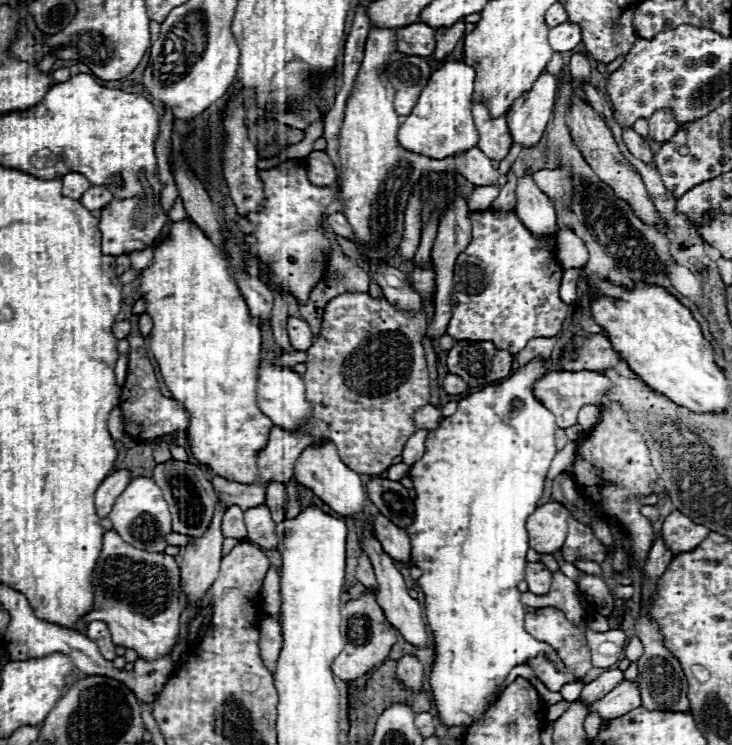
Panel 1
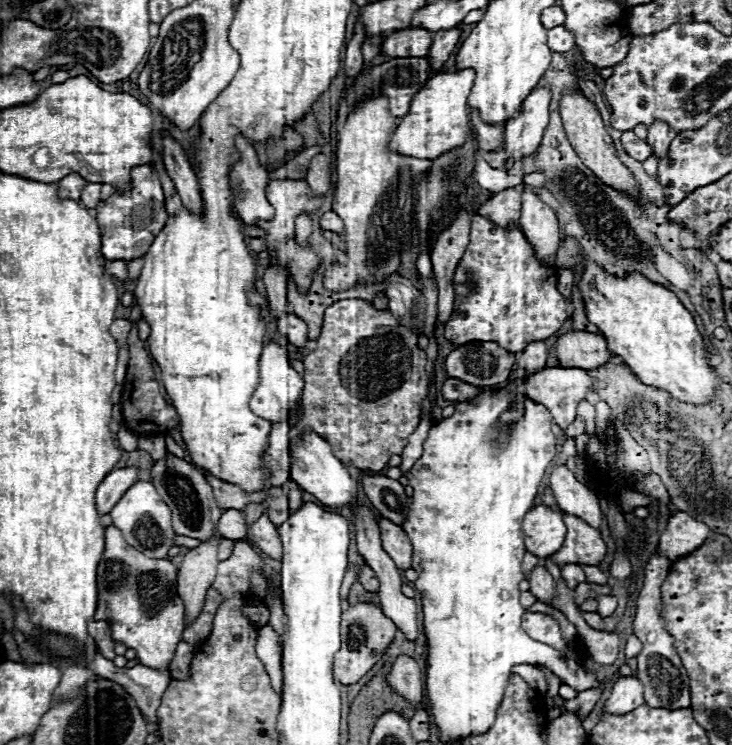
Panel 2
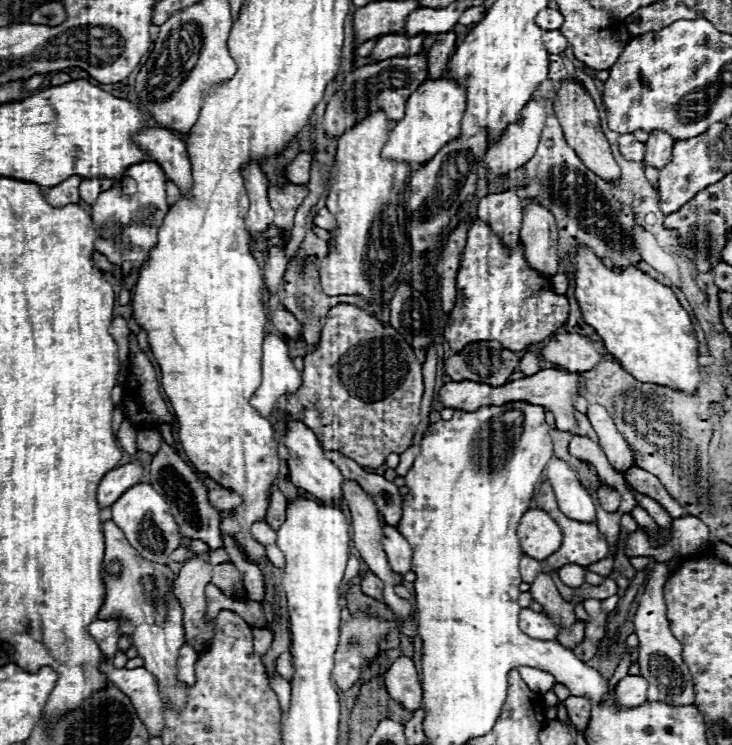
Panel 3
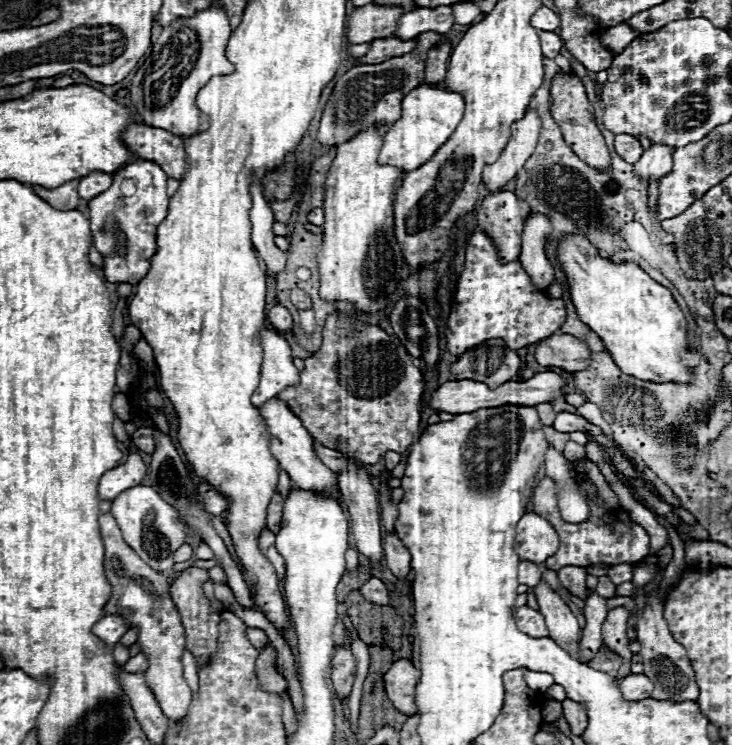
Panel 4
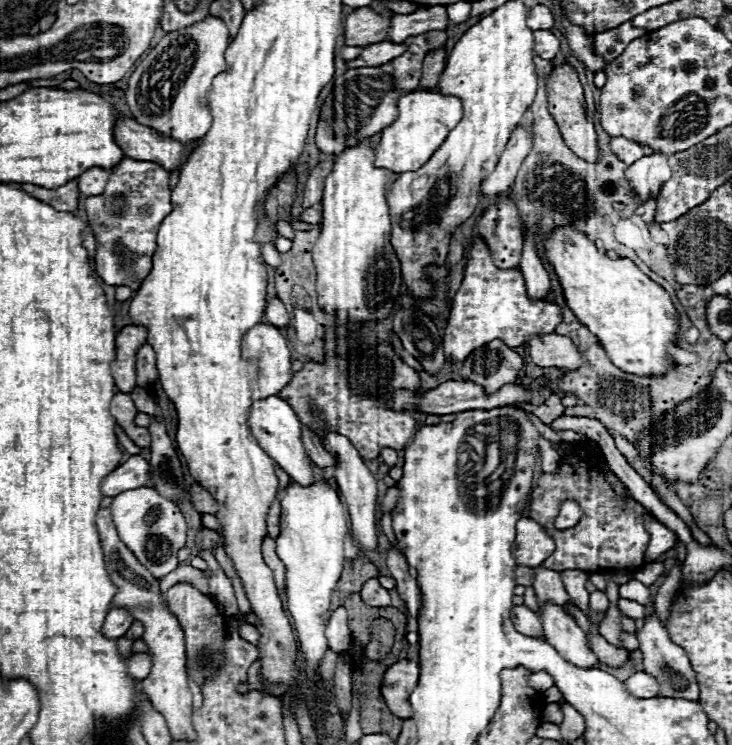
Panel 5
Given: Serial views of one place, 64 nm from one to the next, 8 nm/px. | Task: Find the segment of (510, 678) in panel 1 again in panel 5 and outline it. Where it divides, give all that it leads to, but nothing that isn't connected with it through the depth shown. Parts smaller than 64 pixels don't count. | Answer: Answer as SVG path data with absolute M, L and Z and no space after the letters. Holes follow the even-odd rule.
M532 672L530 674L530 686L534 688L534 690L538 690L538 692L544 692L544 690L548 690L554 682L552 682L552 678L546 674L546 672Z

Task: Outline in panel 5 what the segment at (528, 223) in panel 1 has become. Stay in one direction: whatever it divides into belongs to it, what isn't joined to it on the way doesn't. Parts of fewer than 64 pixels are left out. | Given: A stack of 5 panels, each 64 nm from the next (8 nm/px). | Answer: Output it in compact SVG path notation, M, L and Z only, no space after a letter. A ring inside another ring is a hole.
M526 234L524 252L522 252L518 268L524 274L530 298L542 298L544 300L548 290L550 290L550 274L544 268L544 262L542 262L542 258L538 254L536 234Z

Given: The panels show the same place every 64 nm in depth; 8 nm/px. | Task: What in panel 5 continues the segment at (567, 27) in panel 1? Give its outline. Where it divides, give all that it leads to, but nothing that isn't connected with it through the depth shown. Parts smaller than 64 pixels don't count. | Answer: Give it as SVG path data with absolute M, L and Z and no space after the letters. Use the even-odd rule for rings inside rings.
M536 30L536 54L544 60L552 60L560 50L560 40L550 30Z

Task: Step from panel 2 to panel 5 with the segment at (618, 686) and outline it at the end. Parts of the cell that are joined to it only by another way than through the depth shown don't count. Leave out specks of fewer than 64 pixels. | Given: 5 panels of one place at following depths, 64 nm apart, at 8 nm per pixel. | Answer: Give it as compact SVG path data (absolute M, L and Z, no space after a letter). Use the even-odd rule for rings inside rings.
M636 672L632 674L628 680L624 680L624 686L626 686L626 692L636 696L636 698L652 698L652 696L658 696L658 682L656 678L652 678L650 674L646 672Z

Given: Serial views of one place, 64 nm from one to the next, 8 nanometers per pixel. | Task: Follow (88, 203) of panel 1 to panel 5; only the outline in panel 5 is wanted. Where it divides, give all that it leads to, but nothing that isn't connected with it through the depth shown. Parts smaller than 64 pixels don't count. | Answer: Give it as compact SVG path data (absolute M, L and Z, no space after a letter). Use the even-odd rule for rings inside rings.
M90 168L86 174L82 174L82 176L78 178L80 194L82 194L84 198L102 194L104 188L106 188L106 184L108 184L108 178L110 178L110 172L108 172L108 170L102 170L102 168Z

